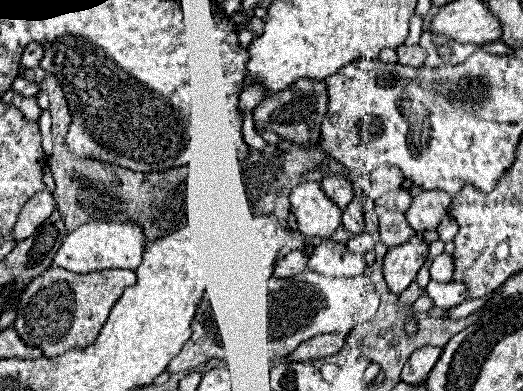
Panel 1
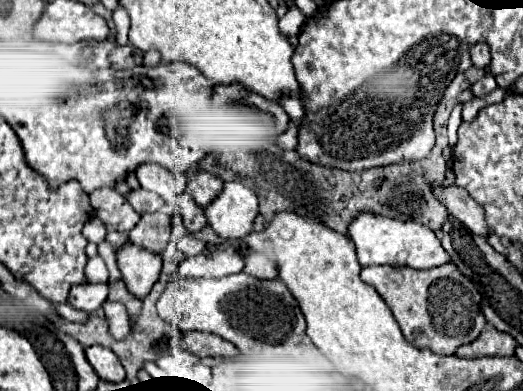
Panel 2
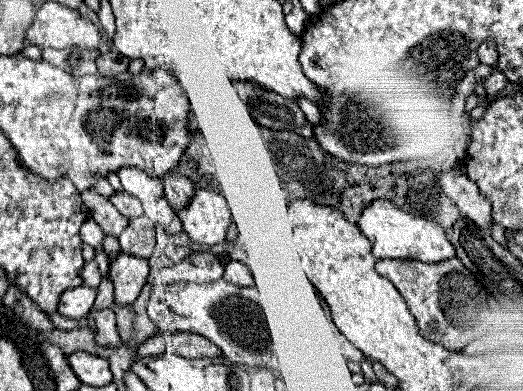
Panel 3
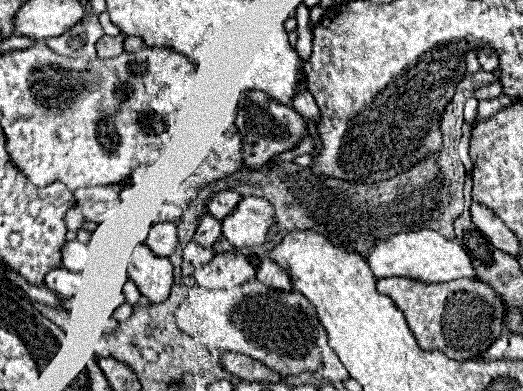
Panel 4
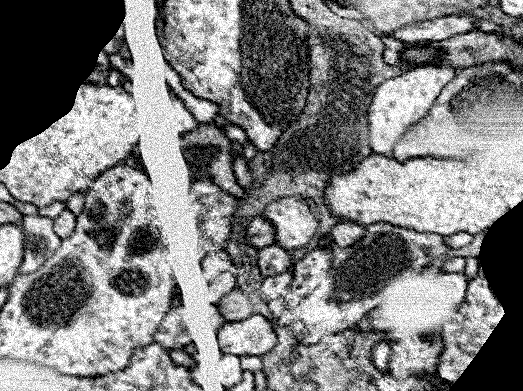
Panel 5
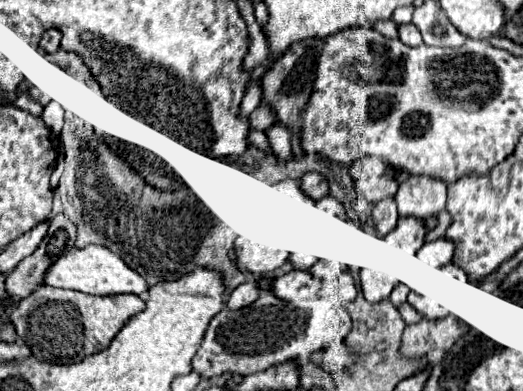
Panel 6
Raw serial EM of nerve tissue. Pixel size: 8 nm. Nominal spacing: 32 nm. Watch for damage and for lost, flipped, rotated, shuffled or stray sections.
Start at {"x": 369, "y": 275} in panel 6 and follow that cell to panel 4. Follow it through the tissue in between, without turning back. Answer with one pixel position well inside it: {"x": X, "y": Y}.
{"x": 153, "y": 277}

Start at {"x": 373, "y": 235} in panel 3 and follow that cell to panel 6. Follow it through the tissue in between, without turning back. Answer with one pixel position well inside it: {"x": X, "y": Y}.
{"x": 98, "y": 271}

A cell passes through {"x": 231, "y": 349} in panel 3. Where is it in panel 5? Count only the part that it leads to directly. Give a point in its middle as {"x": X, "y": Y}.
{"x": 386, "y": 262}

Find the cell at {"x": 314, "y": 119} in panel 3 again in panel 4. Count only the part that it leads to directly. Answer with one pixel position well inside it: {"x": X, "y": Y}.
{"x": 304, "y": 105}

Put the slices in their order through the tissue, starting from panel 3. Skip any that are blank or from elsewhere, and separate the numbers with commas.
3, 2, 1, 4, 5, 6

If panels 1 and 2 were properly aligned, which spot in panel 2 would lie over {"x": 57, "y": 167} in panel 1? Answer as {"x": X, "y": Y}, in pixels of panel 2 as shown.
{"x": 441, "y": 165}

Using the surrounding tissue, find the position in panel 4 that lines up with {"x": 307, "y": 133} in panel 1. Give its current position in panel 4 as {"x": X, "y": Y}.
{"x": 253, "y": 149}

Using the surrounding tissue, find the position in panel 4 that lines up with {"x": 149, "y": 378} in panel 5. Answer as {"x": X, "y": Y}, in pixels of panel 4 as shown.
{"x": 38, "y": 210}

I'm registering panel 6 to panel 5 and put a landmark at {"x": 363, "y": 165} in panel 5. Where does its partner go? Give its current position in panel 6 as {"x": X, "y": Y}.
{"x": 167, "y": 281}

